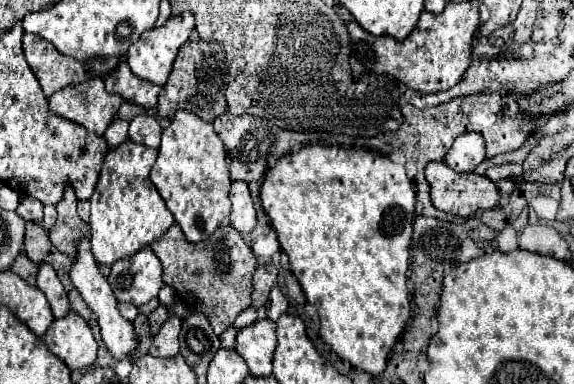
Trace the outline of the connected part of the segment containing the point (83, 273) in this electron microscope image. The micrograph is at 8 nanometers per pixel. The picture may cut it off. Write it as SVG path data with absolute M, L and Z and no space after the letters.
M80 239L78 243L78 255L76 255L76 263L72 265L72 271L70 271L70 279L74 283L74 287L80 291L82 299L88 303L88 307L94 311L96 319L98 319L98 325L100 325L100 331L102 331L102 341L104 345L108 347L108 351L112 353L112 357L116 361L124 361L124 359L132 359L134 351L136 351L136 333L134 333L134 325L124 319L118 311L118 301L106 281L106 277L100 275L98 271L98 263L90 251L90 241L88 239Z

